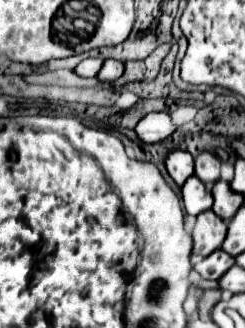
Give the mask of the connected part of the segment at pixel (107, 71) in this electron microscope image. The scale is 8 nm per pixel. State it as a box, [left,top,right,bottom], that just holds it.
[98,60,124,82]

